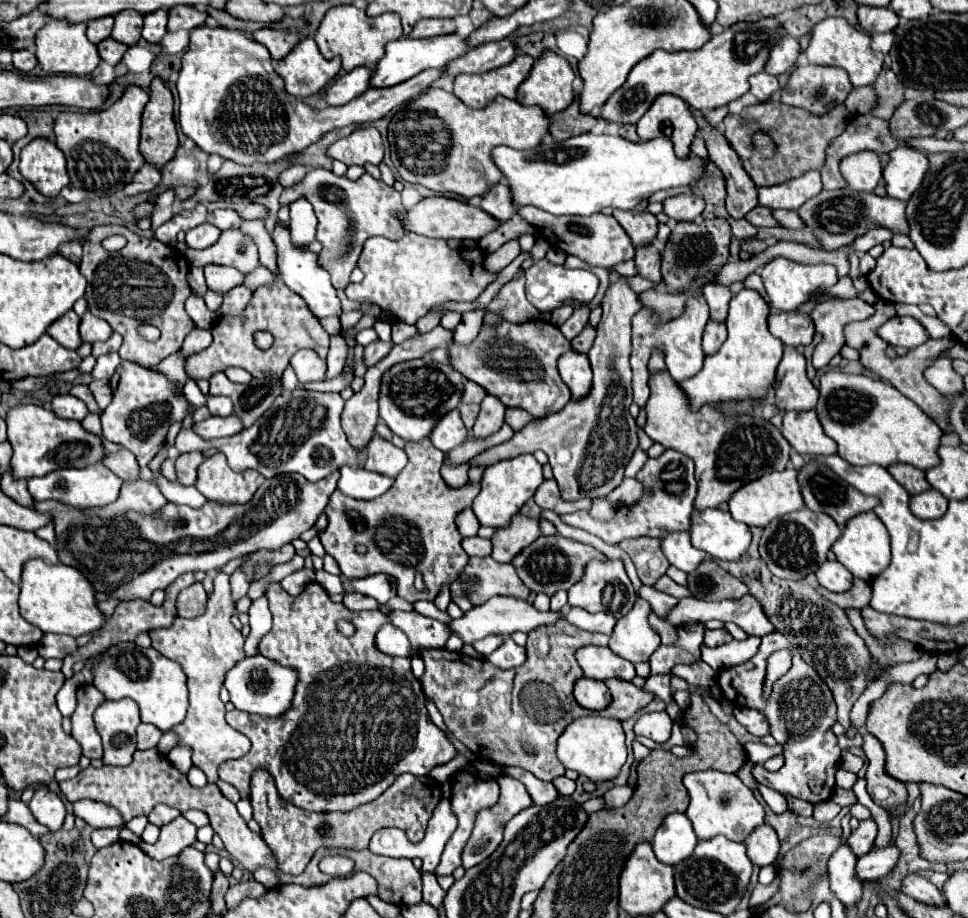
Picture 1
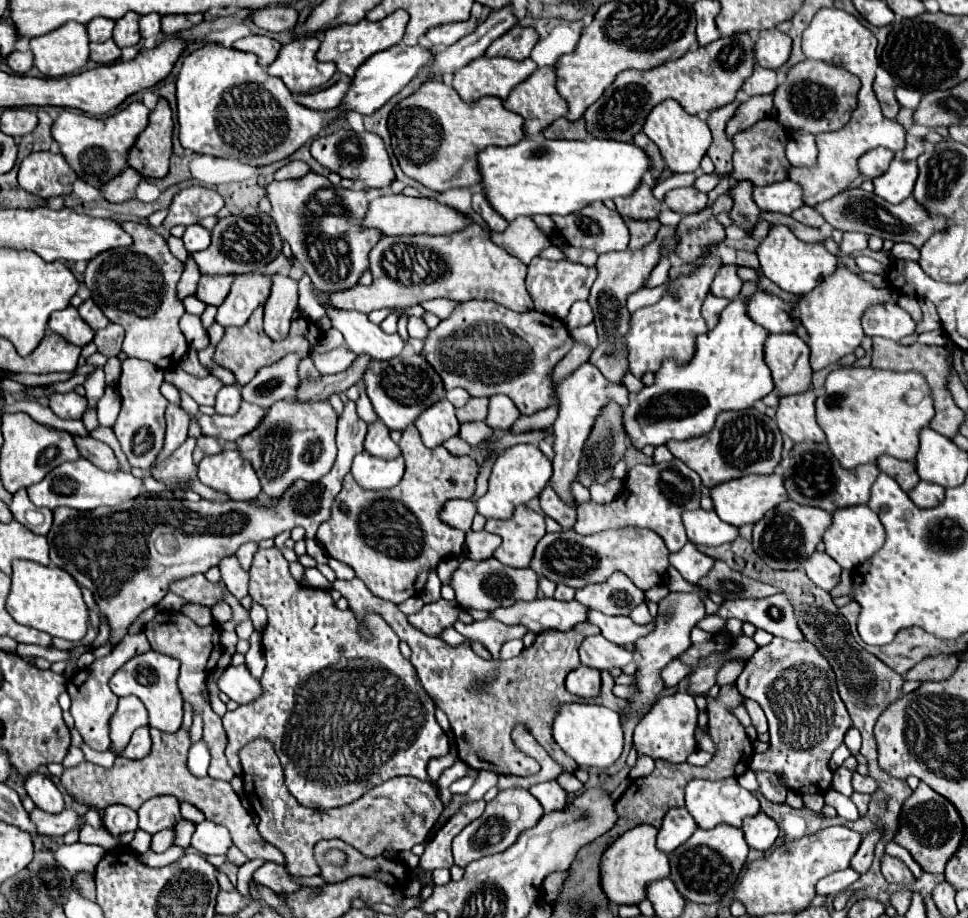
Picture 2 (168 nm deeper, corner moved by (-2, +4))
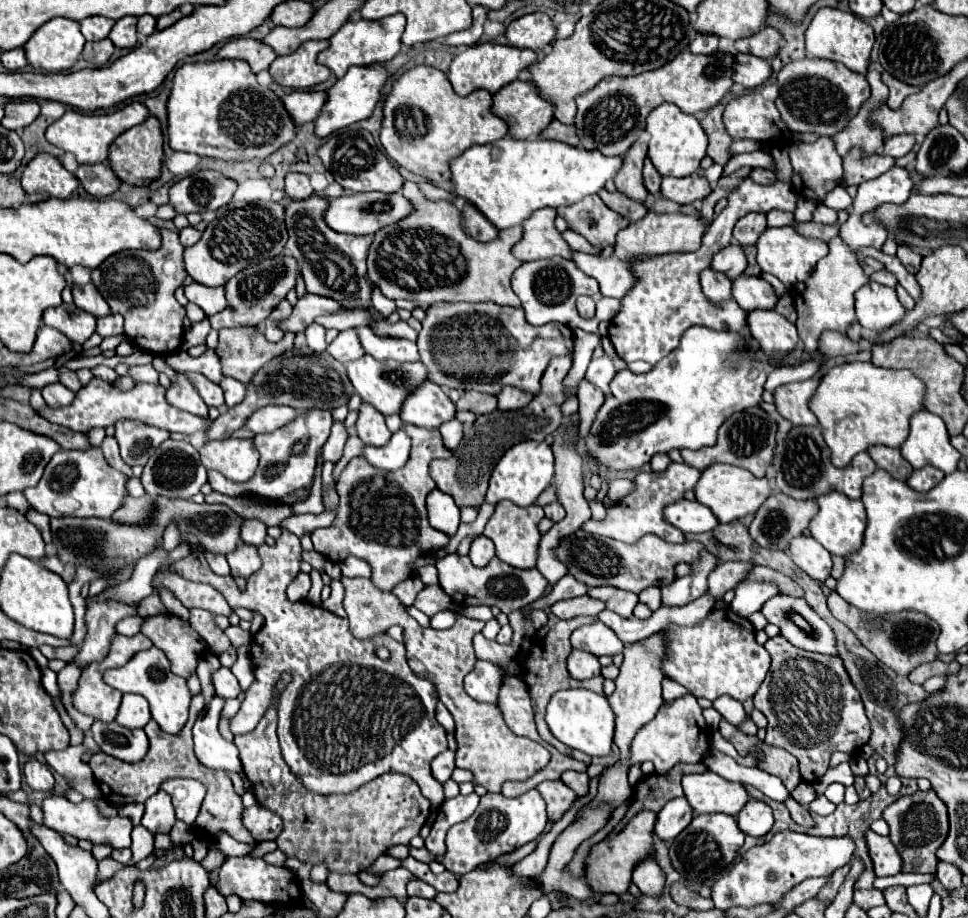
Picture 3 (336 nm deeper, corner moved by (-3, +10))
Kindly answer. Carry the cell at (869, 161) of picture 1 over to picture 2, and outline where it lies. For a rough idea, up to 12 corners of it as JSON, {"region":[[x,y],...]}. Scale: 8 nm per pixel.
{"region":[[873,148],[857,162],[865,178],[887,172],[893,152]]}

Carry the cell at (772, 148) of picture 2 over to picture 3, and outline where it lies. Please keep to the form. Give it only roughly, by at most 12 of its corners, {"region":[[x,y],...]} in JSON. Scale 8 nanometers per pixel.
{"region":[[754,168],[750,178],[758,184],[774,184],[772,170]]}

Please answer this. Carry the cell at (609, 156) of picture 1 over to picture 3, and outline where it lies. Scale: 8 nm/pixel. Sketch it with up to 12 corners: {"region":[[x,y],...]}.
{"region":[[556,140],[470,146],[454,194],[498,230],[596,194],[620,156]]}

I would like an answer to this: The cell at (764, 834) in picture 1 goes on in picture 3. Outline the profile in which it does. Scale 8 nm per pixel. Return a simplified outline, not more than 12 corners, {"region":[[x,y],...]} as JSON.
{"region":[[750,798],[736,824],[744,834],[762,838],[774,824],[766,802]]}

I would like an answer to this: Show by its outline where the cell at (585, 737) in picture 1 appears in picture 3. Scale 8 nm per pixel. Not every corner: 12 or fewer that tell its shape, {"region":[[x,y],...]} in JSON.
{"region":[[560,690],[546,708],[550,732],[588,756],[612,748],[606,696]]}

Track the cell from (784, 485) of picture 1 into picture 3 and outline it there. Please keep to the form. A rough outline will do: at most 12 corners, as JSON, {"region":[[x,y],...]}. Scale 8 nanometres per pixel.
{"region":[[718,462],[702,470],[696,500],[718,522],[756,512],[766,478]]}

